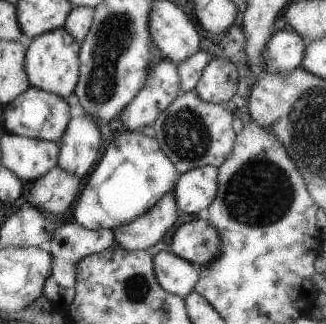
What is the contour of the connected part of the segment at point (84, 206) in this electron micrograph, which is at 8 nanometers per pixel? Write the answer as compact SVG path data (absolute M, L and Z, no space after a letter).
M141 131L118 134L111 140L101 159L97 161L97 166L90 171L89 179L85 183L77 201L72 206L73 219L79 225L88 230L110 229L114 230L117 226L130 222L133 218L145 213L154 203L165 193L174 189L178 173L169 158L162 152L160 145L154 137L145 136Z

